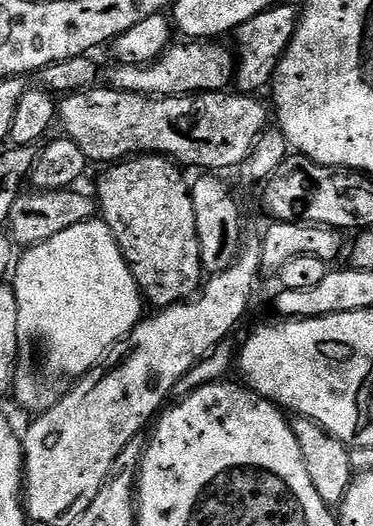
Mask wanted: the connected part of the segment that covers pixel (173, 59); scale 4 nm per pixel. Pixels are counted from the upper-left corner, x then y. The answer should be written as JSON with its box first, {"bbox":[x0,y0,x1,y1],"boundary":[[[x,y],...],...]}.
{"bbox":[105,41,236,97],"boundary":[[[181,41],[166,48],[156,61],[124,65],[118,63],[107,73],[105,86],[112,91],[127,91],[137,95],[165,97],[167,95],[196,95],[199,91],[226,91],[236,79],[236,55],[221,47],[218,41]]]}

